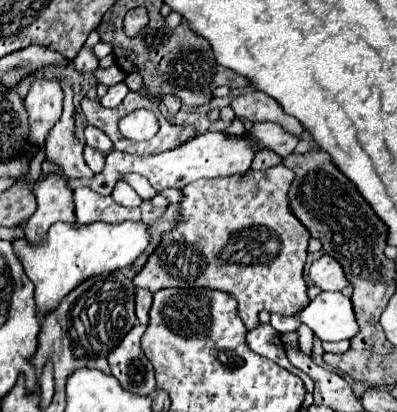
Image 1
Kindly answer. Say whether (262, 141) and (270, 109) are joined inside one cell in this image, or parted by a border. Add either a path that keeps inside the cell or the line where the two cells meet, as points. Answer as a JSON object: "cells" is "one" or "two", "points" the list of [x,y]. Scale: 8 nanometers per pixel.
{"cells":"two","points":[[255,123],[274,122],[275,124],[280,124],[285,130],[287,130],[287,132],[292,134],[292,136],[297,136],[298,138],[300,138]]}

